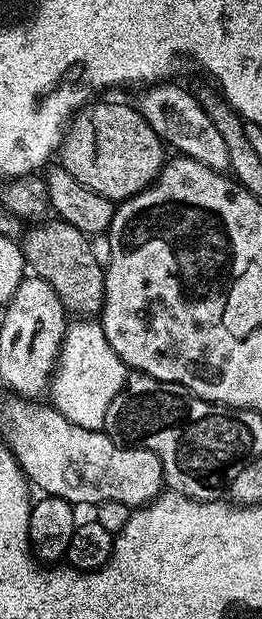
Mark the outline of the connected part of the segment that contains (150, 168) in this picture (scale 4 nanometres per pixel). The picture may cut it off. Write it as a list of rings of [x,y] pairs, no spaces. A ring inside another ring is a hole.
[[[95,101],[74,122],[65,141],[67,156],[64,157],[61,167],[81,185],[93,189],[93,193],[112,201],[122,201],[132,199],[158,179],[165,164],[163,147],[165,148],[165,143],[161,135],[150,127],[142,113],[134,106],[126,107],[123,103],[107,104]]]

